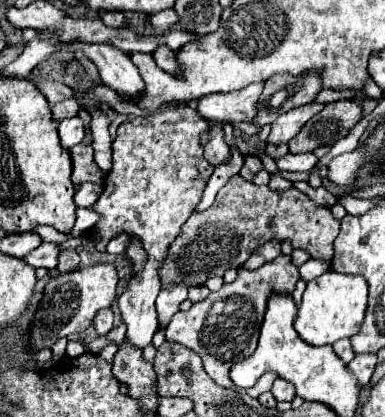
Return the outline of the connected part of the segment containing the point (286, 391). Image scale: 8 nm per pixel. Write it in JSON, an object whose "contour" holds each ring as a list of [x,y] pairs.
{"contour":[[[275,379],[271,393],[277,401],[293,401],[293,397],[295,397],[293,385],[289,385],[289,381],[283,381],[283,379]]]}

